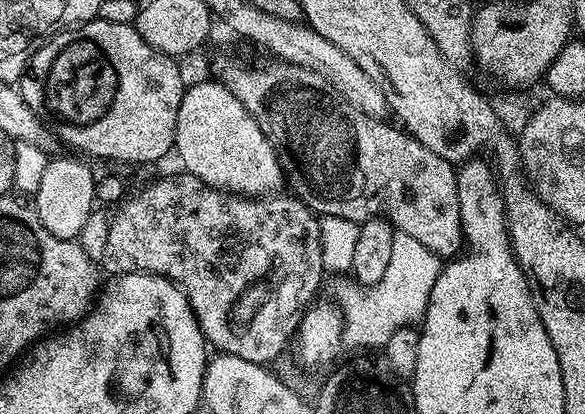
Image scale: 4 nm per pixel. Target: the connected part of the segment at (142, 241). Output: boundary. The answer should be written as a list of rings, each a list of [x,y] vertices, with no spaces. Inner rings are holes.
[[[179,174],[173,179],[158,180],[145,195],[136,195],[132,200],[129,198],[115,208],[116,215],[114,211],[108,224],[110,241],[106,245],[102,267],[112,277],[147,271],[149,275],[162,275],[171,279],[187,295],[188,304],[192,306],[205,340],[217,352],[221,352],[223,347],[236,347],[236,343],[232,343],[232,335],[228,335],[228,328],[234,325],[234,308],[241,293],[247,287],[259,284],[260,278],[275,268],[284,255],[292,255],[292,247],[296,247],[296,239],[300,239],[300,235],[316,235],[320,219],[308,204],[288,193],[266,197],[266,207],[260,205],[260,197],[233,195],[206,185],[193,175]],[[254,207],[264,207],[264,211],[254,215]]]

